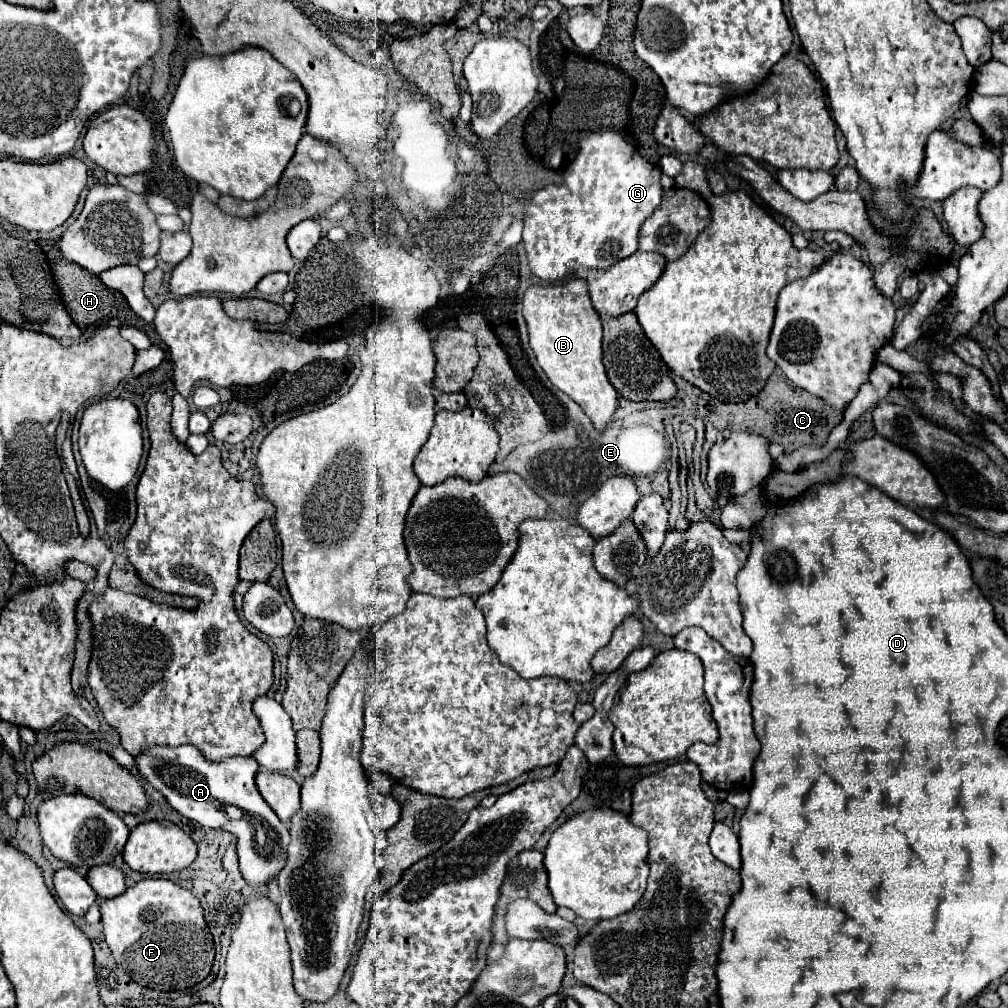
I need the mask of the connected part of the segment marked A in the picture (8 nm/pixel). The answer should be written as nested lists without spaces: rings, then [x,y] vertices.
[[[191,745],[153,747],[137,757],[137,769],[183,817],[203,827],[229,831],[237,837],[237,851],[241,855],[239,869],[249,885],[269,885],[285,867],[291,835],[255,787],[259,765],[253,757],[231,757],[225,763],[209,763]]]

